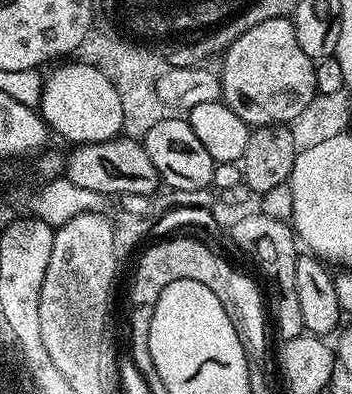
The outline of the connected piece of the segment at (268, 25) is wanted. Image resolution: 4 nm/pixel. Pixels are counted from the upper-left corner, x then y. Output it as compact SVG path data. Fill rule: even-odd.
M286 16L275 17L243 30L241 36L223 53L221 62L223 62L223 68L221 67L219 72L221 99L229 106L229 110L233 110L233 114L237 114L237 118L241 118L241 122L245 122L252 129L264 128L270 124L289 125L316 96L316 61L311 60L309 54L305 54L305 50L301 50L301 46L297 43L294 23Z

